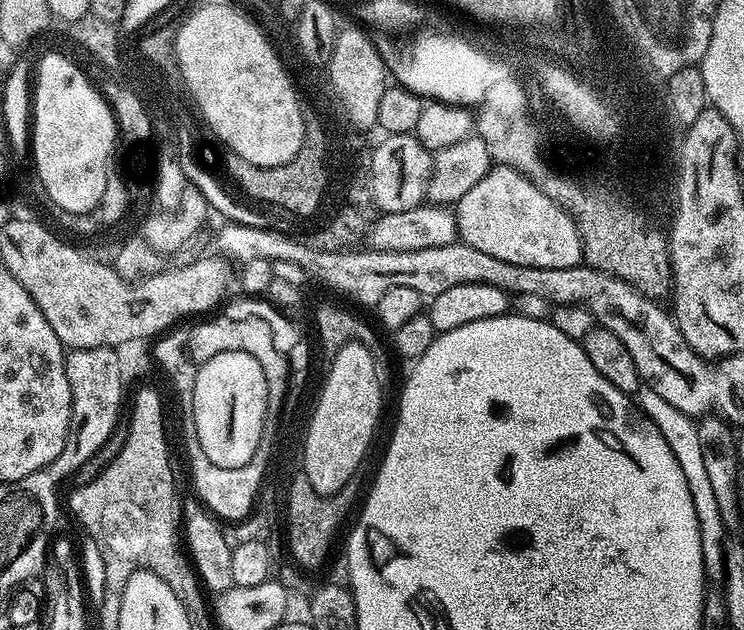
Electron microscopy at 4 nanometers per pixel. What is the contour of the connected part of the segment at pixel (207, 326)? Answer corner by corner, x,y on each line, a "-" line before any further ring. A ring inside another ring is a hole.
223,314
217,315
217,320
208,320
212,318
204,318
193,327
189,327
188,331
188,349
192,351
192,363
199,366
210,362
210,358
214,358
218,354
226,354
227,352
241,352
242,354
250,354
250,358
258,361
258,366
262,366
262,374
266,374
266,394
272,392
272,408
276,408
276,404
285,404
285,396
288,393
288,360
280,360
281,352
276,352
276,348
272,348
272,336
268,336
268,328
264,328
264,324
260,324
259,318
231,319

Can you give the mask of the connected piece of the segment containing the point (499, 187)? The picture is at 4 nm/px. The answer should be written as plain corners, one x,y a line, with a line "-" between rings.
492,166
488,173
470,190
463,194
454,205
456,231
459,239
465,244
474,246
474,250
482,250
486,254
494,254
494,258
502,258
502,262
514,262
518,266
542,266
562,270
581,263
580,235
574,223
563,210
534,182
530,182
518,170

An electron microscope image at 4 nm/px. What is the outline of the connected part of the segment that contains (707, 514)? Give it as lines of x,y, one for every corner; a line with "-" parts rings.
647,386
641,387
638,393
638,407
640,411
650,417
654,426
658,426
658,430
662,430
662,438
666,438
666,446
670,446
670,450
674,450
674,458
678,458
678,466
682,466
682,474
686,474
686,486
690,486
690,498
694,498
694,514
698,514
698,530
702,538
702,562
704,563
705,577
711,583
713,580
718,586
723,585
726,580
724,568
726,531
721,511
718,510
717,496
714,495
713,486
706,475
697,421
691,416
682,414
682,410
678,410
678,406
670,406
670,402
666,402
666,398
654,394
654,390

